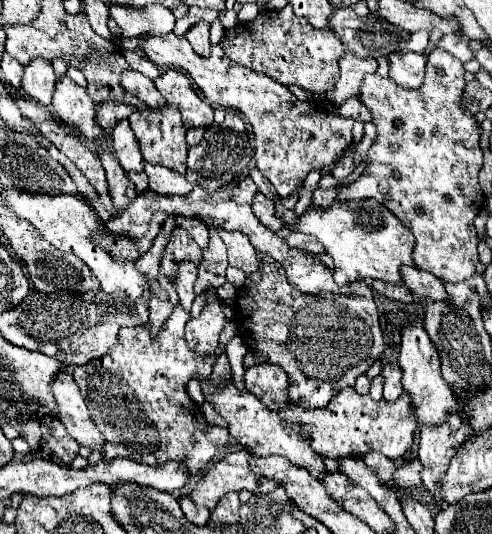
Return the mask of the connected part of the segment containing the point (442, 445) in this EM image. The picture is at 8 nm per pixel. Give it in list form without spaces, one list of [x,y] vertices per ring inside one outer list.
[[[469,422],[457,432],[453,432],[447,424],[441,428],[429,428],[421,426],[421,442],[419,442],[419,460],[423,464],[421,478],[429,494],[435,498],[435,502],[441,502],[441,496],[437,496],[437,480],[445,476],[449,460],[455,456],[455,452],[461,450],[461,444],[469,440],[473,434],[473,428],[469,428]]]

